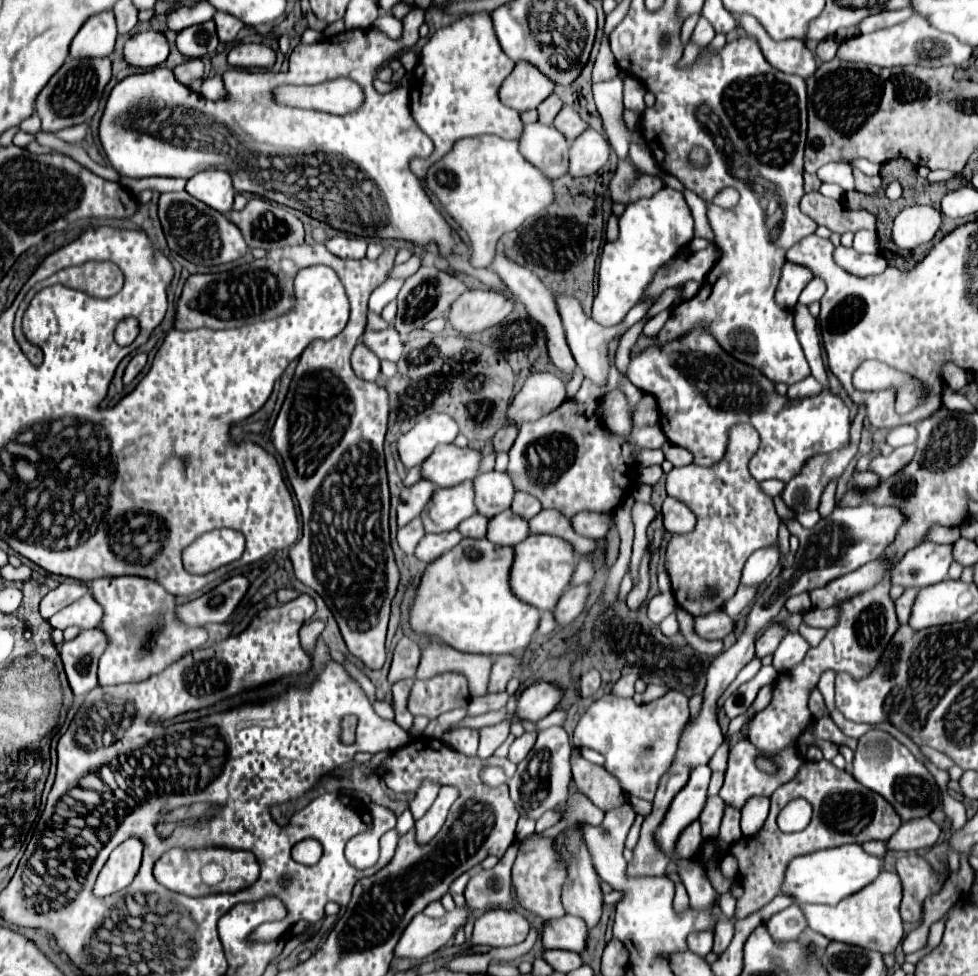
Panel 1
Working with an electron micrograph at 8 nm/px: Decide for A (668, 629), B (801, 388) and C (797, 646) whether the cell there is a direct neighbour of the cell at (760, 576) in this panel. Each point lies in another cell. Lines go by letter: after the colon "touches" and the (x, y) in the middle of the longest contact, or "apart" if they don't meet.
A: apart
B: apart
C: apart

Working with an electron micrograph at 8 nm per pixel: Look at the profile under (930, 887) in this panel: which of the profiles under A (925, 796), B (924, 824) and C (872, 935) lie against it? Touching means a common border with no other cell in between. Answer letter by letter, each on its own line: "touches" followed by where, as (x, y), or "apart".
A: apart
B: touches (911, 852)
C: touches (902, 896)

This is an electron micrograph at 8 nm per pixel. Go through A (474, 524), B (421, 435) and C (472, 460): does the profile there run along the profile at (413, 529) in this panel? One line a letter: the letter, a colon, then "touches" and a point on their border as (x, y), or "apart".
A: apart
B: apart
C: apart

